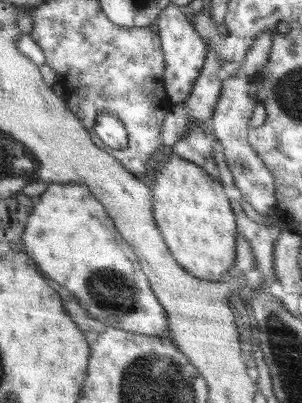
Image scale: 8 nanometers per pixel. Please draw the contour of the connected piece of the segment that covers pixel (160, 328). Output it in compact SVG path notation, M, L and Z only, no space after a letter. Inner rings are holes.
M51 183L40 195L41 202L33 208L28 216L25 230L20 236L22 250L36 262L44 275L65 286L79 298L79 304L93 316L115 329L155 336L167 330L167 315L155 296L150 282L140 270L137 255L128 242L123 240L113 219L105 207L94 197L94 194L79 183Z

